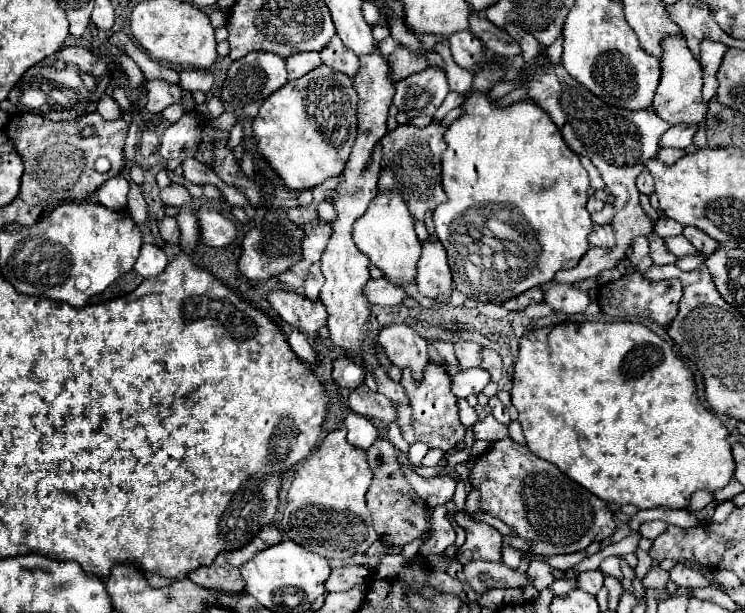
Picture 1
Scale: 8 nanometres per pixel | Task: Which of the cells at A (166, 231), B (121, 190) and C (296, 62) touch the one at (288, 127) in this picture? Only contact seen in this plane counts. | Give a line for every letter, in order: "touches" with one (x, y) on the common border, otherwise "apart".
A: apart
B: apart
C: touches (306, 73)

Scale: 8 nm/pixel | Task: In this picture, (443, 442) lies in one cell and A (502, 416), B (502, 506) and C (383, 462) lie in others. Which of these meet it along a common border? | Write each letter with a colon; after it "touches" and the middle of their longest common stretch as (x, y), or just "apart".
A: apart
B: apart
C: apart

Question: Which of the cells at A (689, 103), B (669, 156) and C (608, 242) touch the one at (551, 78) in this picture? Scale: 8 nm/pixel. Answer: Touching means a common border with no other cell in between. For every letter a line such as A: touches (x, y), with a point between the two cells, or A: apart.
A: touches (668, 123)
B: touches (669, 147)
C: touches (611, 248)

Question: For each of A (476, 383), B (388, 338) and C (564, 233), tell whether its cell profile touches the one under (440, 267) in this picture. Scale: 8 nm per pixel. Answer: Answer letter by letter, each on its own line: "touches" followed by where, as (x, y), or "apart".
A: apart
B: apart
C: touches (447, 259)

